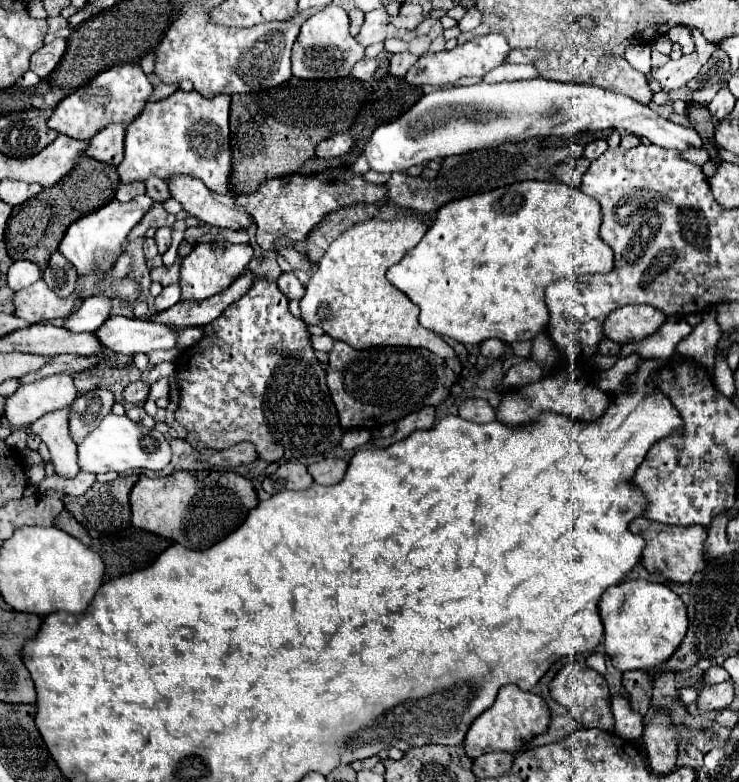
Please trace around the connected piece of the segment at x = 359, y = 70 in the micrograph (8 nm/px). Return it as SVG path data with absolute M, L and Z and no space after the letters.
M361 59L353 67L351 75L357 77L357 79L361 79L361 81L371 81L373 75L375 75L375 71L377 71L377 67L379 67L379 61L377 59Z

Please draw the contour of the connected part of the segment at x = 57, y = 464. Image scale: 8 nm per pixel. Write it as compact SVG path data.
M69 409L47 413L45 417L37 419L29 427L29 431L41 437L41 441L49 447L55 475L71 479L79 473L79 467L77 467L77 445L67 429L67 413Z

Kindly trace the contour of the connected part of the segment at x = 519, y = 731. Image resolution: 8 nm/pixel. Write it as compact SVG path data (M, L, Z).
M507 685L497 695L497 701L485 713L481 713L481 717L477 717L477 721L473 721L469 733L463 741L465 753L469 757L479 757L479 755L489 753L489 751L517 753L525 741L533 739L535 735L547 733L549 719L551 719L549 707L539 695L527 693L515 685Z

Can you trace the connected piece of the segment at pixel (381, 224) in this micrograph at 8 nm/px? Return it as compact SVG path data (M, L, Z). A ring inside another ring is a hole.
M407 215L407 217L399 217L399 219L391 219L391 221L369 219L369 221L357 223L351 229L347 229L345 233L341 233L329 245L329 249L325 251L323 259L317 263L317 267L305 287L305 297L301 299L303 321L307 325L321 327L329 337L345 341L345 343L353 345L355 349L365 349L365 347L373 347L373 345L397 345L397 347L401 345L401 347L425 347L443 359L455 357L455 351L437 333L423 329L419 325L417 305L413 301L409 301L409 297L405 297L405 293L397 291L385 277L385 271L391 265L399 263L403 259L403 255L421 241L421 237L427 233L427 229L429 229L429 225L419 215Z

